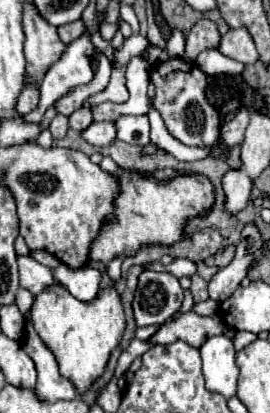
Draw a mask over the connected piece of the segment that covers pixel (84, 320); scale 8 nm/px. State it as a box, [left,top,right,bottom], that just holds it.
[32,283,126,393]

